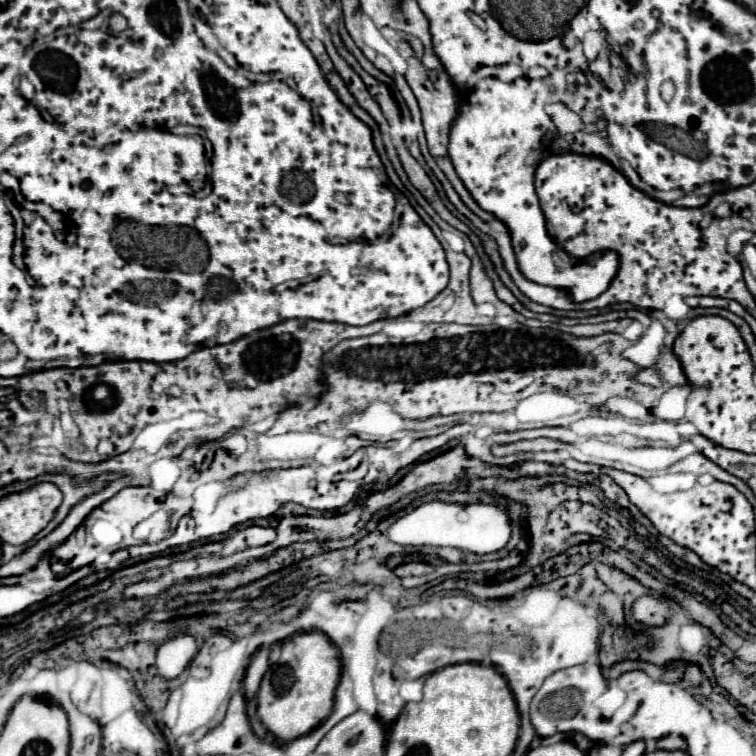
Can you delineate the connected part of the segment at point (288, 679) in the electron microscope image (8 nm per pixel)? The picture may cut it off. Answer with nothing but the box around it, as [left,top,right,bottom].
[257,633,339,741]

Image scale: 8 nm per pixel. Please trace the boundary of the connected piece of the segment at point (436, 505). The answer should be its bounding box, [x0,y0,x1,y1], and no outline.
[389,501,511,553]

